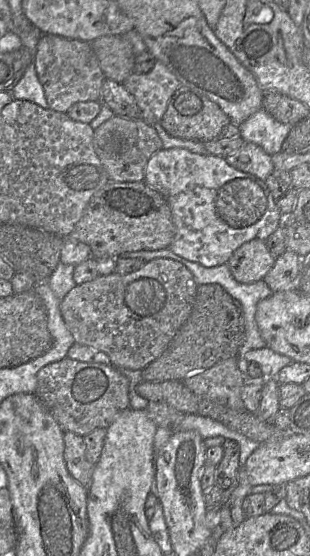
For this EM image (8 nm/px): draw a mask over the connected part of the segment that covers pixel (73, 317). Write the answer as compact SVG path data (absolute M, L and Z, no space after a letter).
M158 258L146 261L145 264L138 270L129 274L110 273L105 276L98 276L95 279L82 284L76 284L60 302L60 312L64 320L64 323L70 333L72 334L76 344L91 347L95 350L102 351L110 358L110 364L118 369L130 369L142 371L150 363L155 361L162 353L168 348L179 329L186 322L191 314L195 295L197 291L197 284L195 282L193 274L182 263L167 259Z

